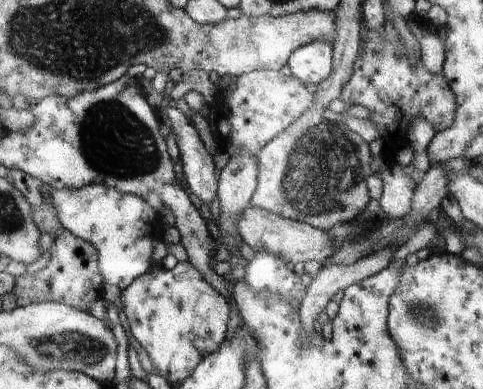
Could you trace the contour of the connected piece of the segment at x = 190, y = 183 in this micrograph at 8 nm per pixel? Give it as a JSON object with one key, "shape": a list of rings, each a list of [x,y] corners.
{"shape":[[[169,107],[165,111],[165,117],[170,119],[174,128],[173,133],[176,136],[185,183],[198,199],[206,202],[210,209],[209,213],[212,213],[218,194],[218,180],[214,173],[213,156],[206,151],[188,115],[178,108]]]}

